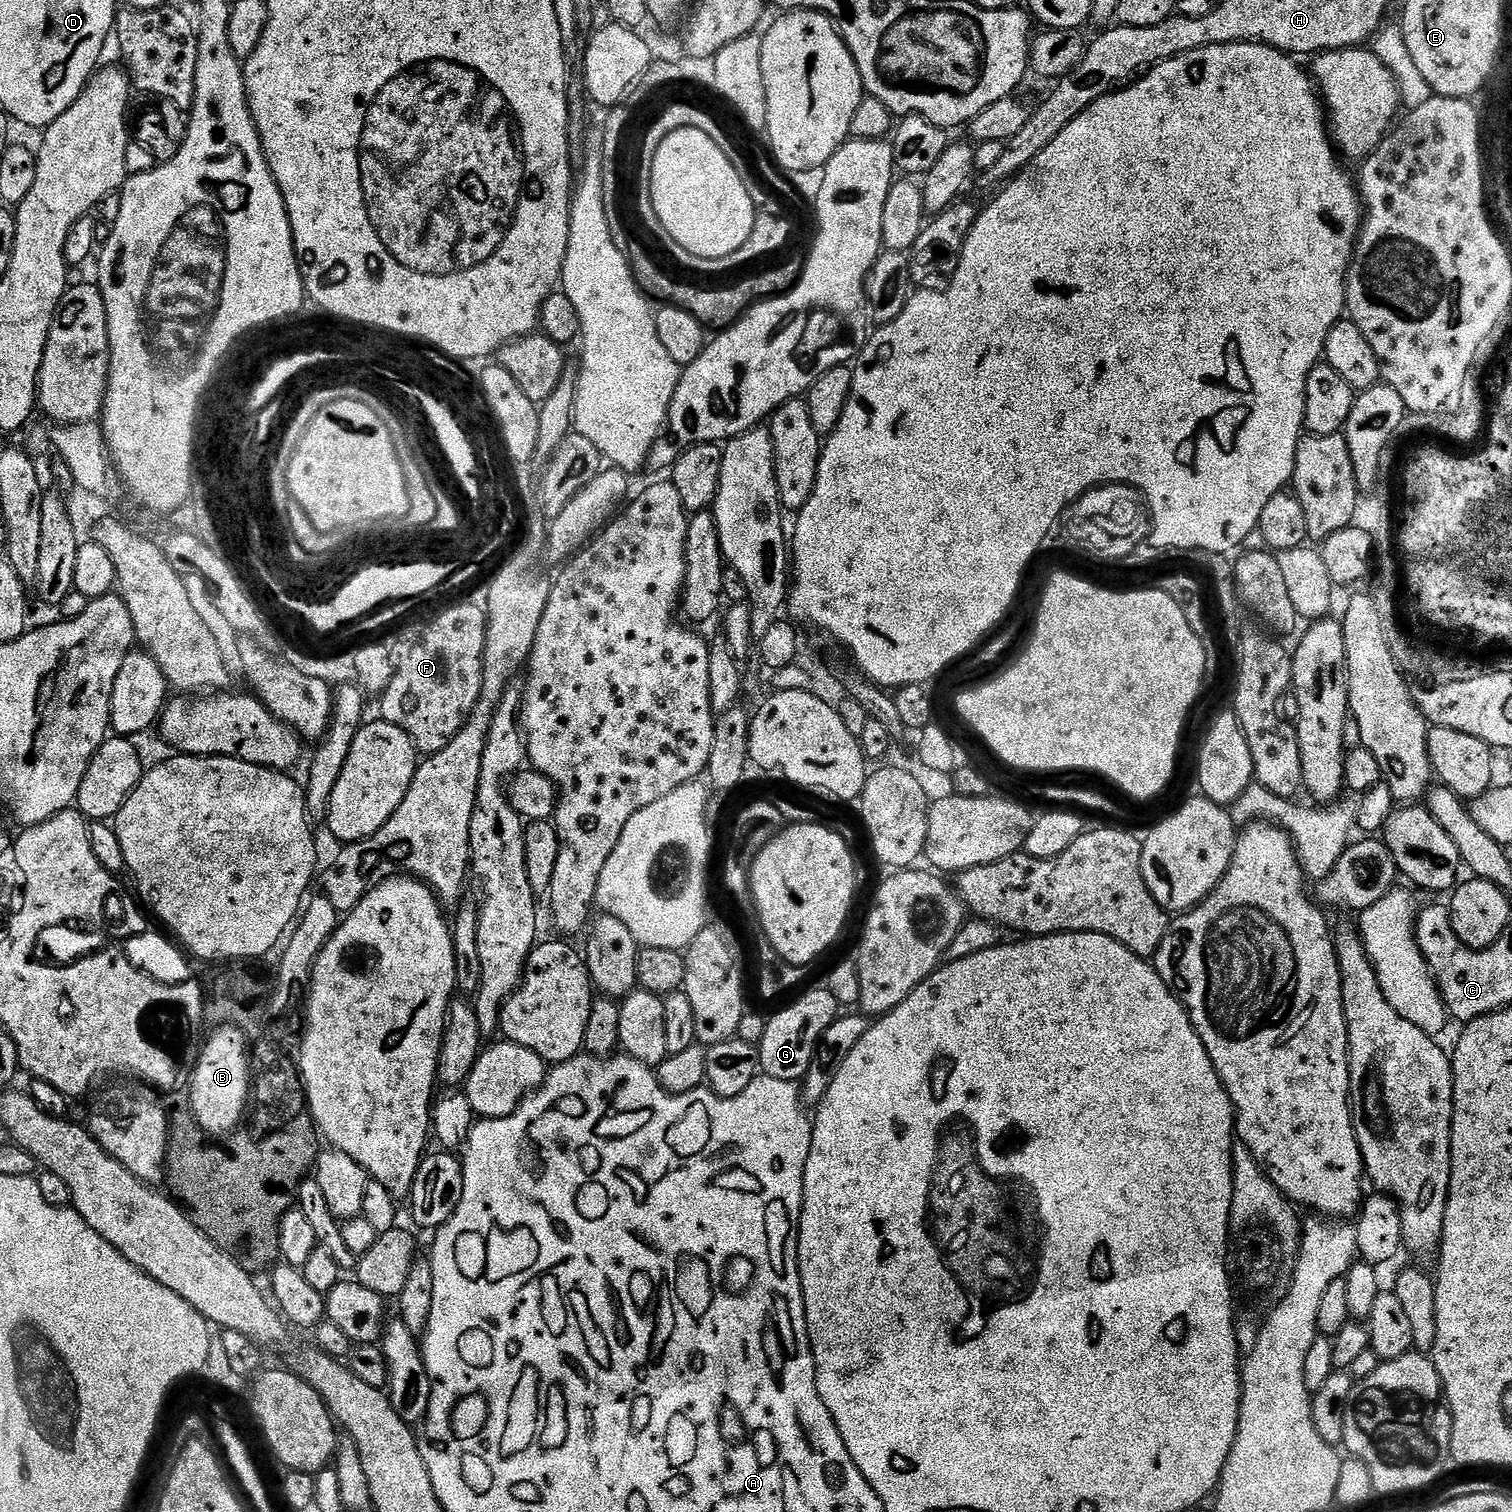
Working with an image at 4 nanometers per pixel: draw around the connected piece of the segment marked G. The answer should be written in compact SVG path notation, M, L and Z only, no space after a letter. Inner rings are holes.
M820 986L813 992L808 992L805 996L797 998L793 1004L785 1006L781 1012L776 1012L773 1016L767 1017L768 1025L760 1039L760 1067L759 1071L770 1078L782 1078L783 1080L803 1081L806 1070L810 1070L812 1059L816 1056L816 1048L820 1045L822 1034L829 1026L836 1021L838 1015L838 1005L834 994L828 992L827 987Z

